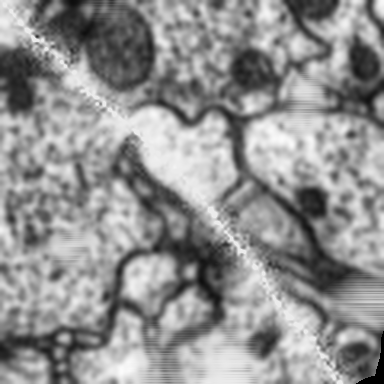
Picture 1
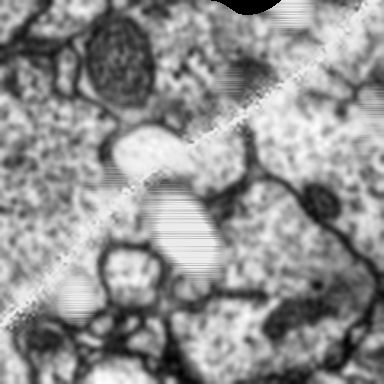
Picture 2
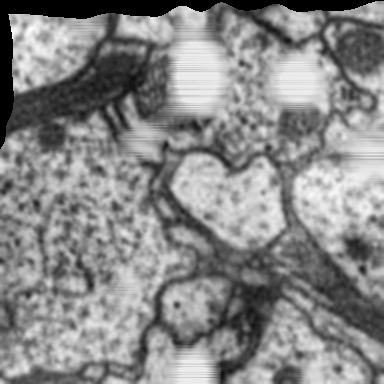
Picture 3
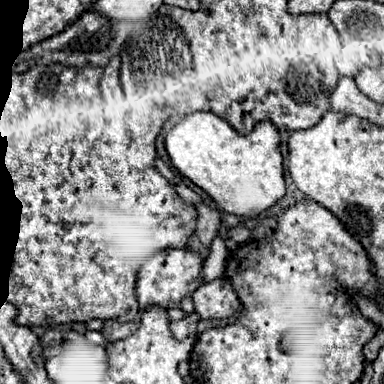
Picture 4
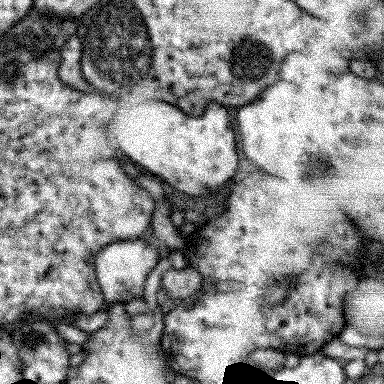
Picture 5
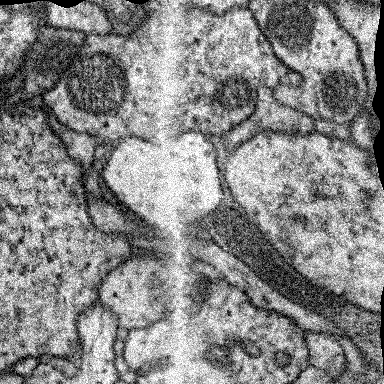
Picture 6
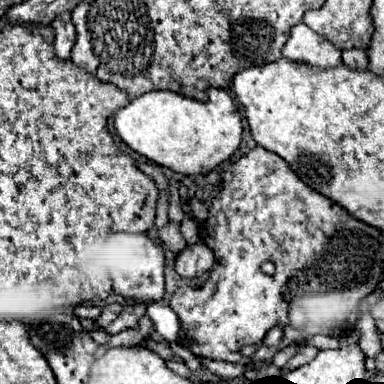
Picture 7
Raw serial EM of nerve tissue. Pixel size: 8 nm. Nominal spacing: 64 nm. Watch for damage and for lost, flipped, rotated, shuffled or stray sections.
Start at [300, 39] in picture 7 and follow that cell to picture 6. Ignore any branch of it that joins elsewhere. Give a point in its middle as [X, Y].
[270, 115]

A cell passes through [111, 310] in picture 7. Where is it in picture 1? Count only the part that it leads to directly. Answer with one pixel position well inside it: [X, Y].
[85, 339]

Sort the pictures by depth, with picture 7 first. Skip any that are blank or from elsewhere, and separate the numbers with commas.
7, 2, 5, 4, 1, 3, 6

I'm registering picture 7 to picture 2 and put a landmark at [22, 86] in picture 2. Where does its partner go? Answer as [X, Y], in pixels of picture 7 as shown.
[25, 64]

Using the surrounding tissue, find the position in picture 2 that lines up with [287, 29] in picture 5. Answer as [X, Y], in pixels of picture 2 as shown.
[288, 55]

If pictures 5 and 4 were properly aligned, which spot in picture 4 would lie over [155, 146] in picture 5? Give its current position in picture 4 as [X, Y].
[201, 160]

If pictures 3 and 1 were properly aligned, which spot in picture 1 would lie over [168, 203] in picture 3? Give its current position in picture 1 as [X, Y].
[139, 169]

